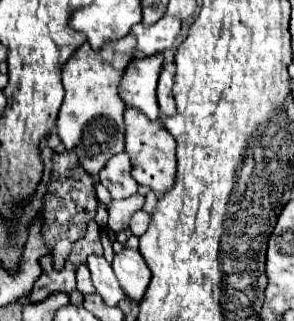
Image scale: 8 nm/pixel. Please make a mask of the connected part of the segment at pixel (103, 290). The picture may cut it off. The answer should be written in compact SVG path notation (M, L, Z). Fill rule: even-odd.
M91 255L91 257L87 259L87 267L89 267L89 271L91 271L93 285L95 285L97 293L101 295L101 299L103 299L107 305L117 305L125 295L123 295L121 285L119 285L117 279L115 279L115 273L113 273L111 265L105 261L105 257Z

